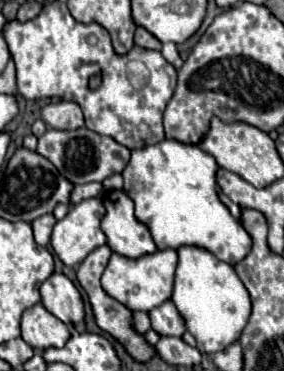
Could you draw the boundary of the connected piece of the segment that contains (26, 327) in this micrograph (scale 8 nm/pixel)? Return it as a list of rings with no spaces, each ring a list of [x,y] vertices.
[[[35,304],[23,312],[21,338],[35,350],[61,348],[69,340],[69,327],[55,318],[43,304]]]

